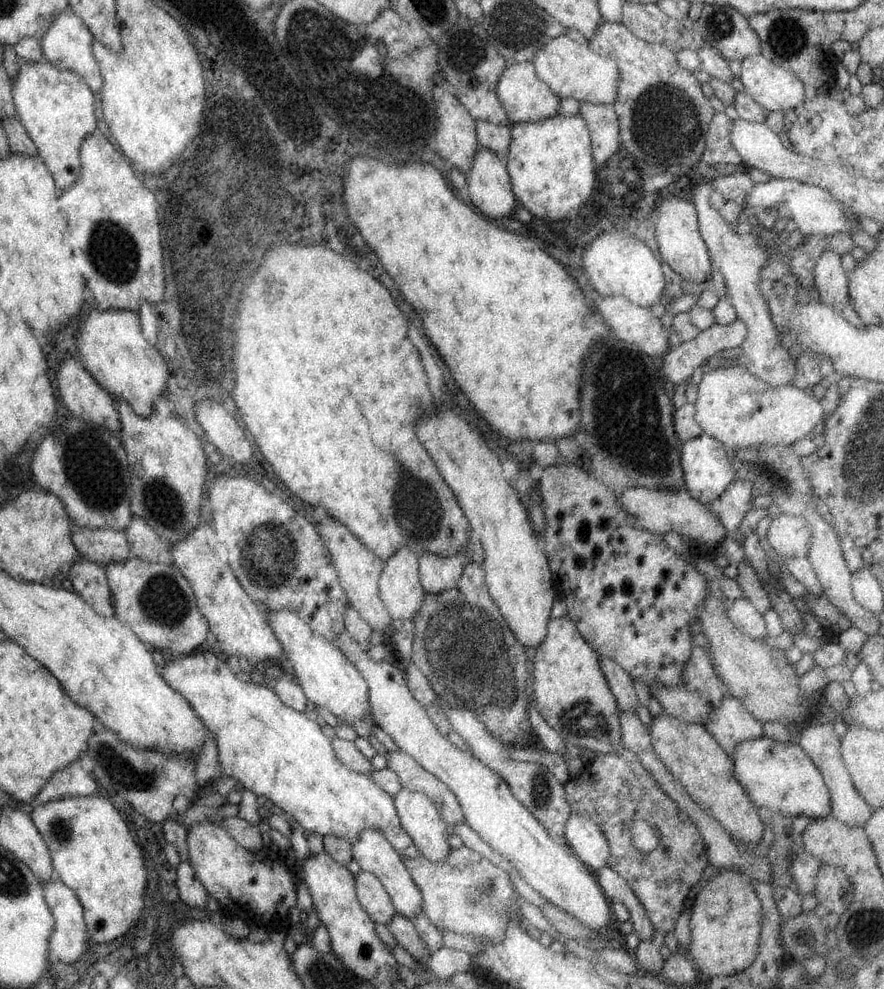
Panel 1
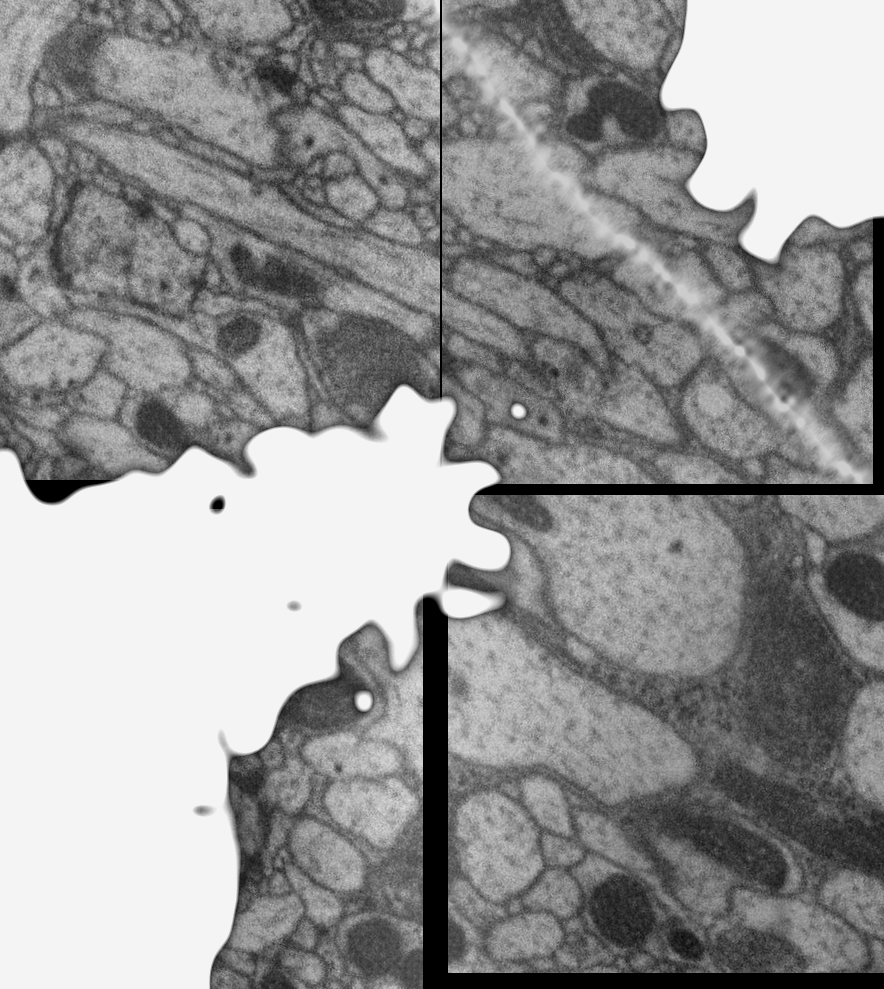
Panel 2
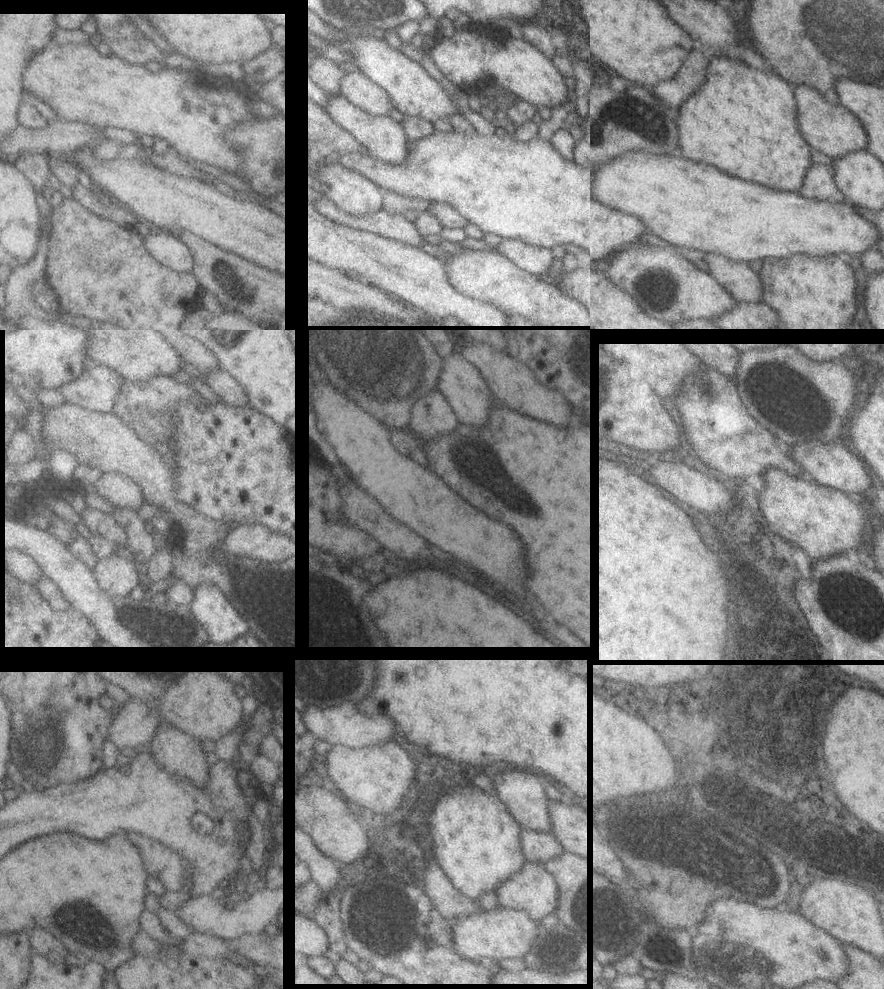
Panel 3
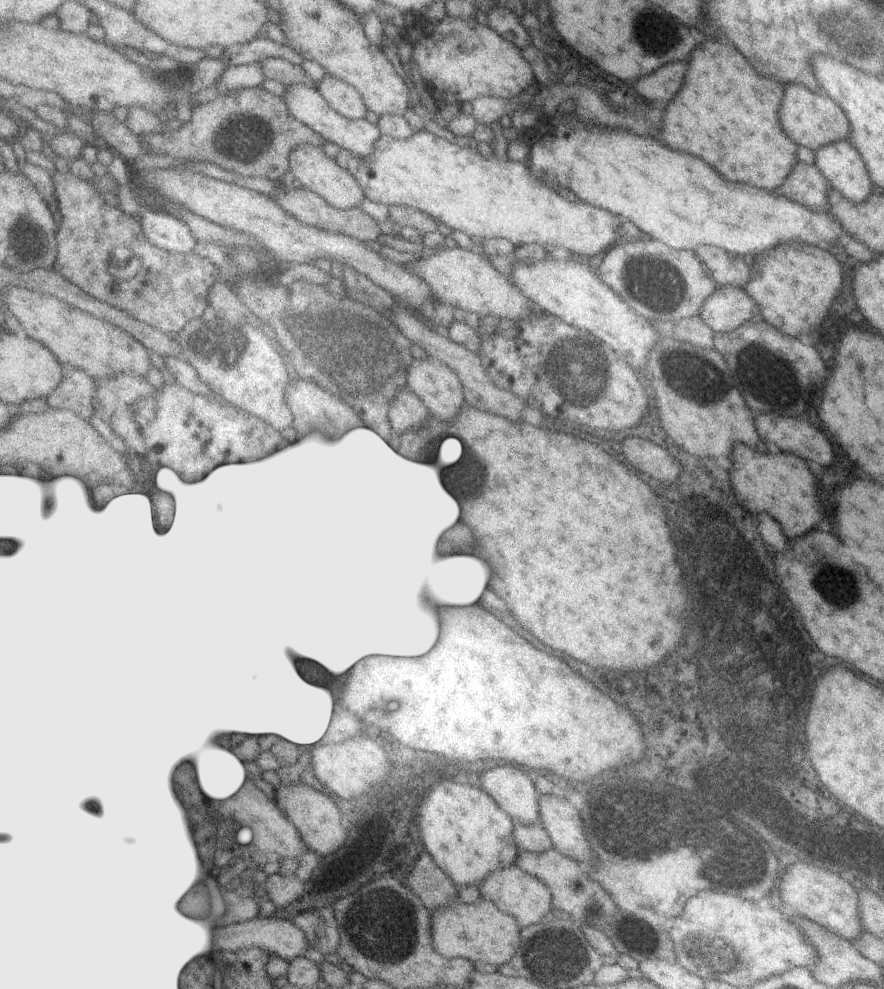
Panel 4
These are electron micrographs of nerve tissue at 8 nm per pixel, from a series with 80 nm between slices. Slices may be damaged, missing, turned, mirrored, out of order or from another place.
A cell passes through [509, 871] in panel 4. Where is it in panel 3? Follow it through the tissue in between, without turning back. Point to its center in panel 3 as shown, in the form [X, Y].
[536, 890]

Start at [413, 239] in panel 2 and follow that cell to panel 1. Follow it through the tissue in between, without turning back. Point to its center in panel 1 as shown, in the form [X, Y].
[415, 778]

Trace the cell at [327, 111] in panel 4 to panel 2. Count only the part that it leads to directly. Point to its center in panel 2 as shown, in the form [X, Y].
[386, 138]

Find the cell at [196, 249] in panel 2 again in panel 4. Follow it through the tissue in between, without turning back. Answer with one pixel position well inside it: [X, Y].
[164, 230]

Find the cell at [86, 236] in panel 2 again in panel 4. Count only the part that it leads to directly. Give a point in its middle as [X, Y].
[171, 290]

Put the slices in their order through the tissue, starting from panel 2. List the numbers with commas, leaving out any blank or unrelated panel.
2, 3, 1, 4

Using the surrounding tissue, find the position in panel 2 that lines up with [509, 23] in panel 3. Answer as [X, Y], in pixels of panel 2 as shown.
[476, 9]

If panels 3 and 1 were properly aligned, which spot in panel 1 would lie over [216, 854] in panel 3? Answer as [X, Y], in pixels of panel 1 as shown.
[776, 259]

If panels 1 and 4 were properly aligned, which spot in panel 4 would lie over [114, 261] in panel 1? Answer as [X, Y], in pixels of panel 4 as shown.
[835, 580]

